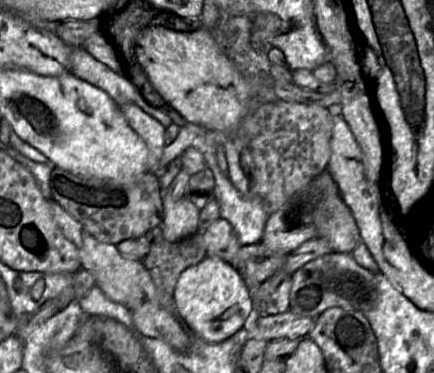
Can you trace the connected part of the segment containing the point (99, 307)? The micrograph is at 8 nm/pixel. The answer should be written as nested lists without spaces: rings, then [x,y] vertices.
[[[98,285],[81,298],[79,304],[85,315],[115,319],[127,328],[134,329],[131,311],[108,298]]]

